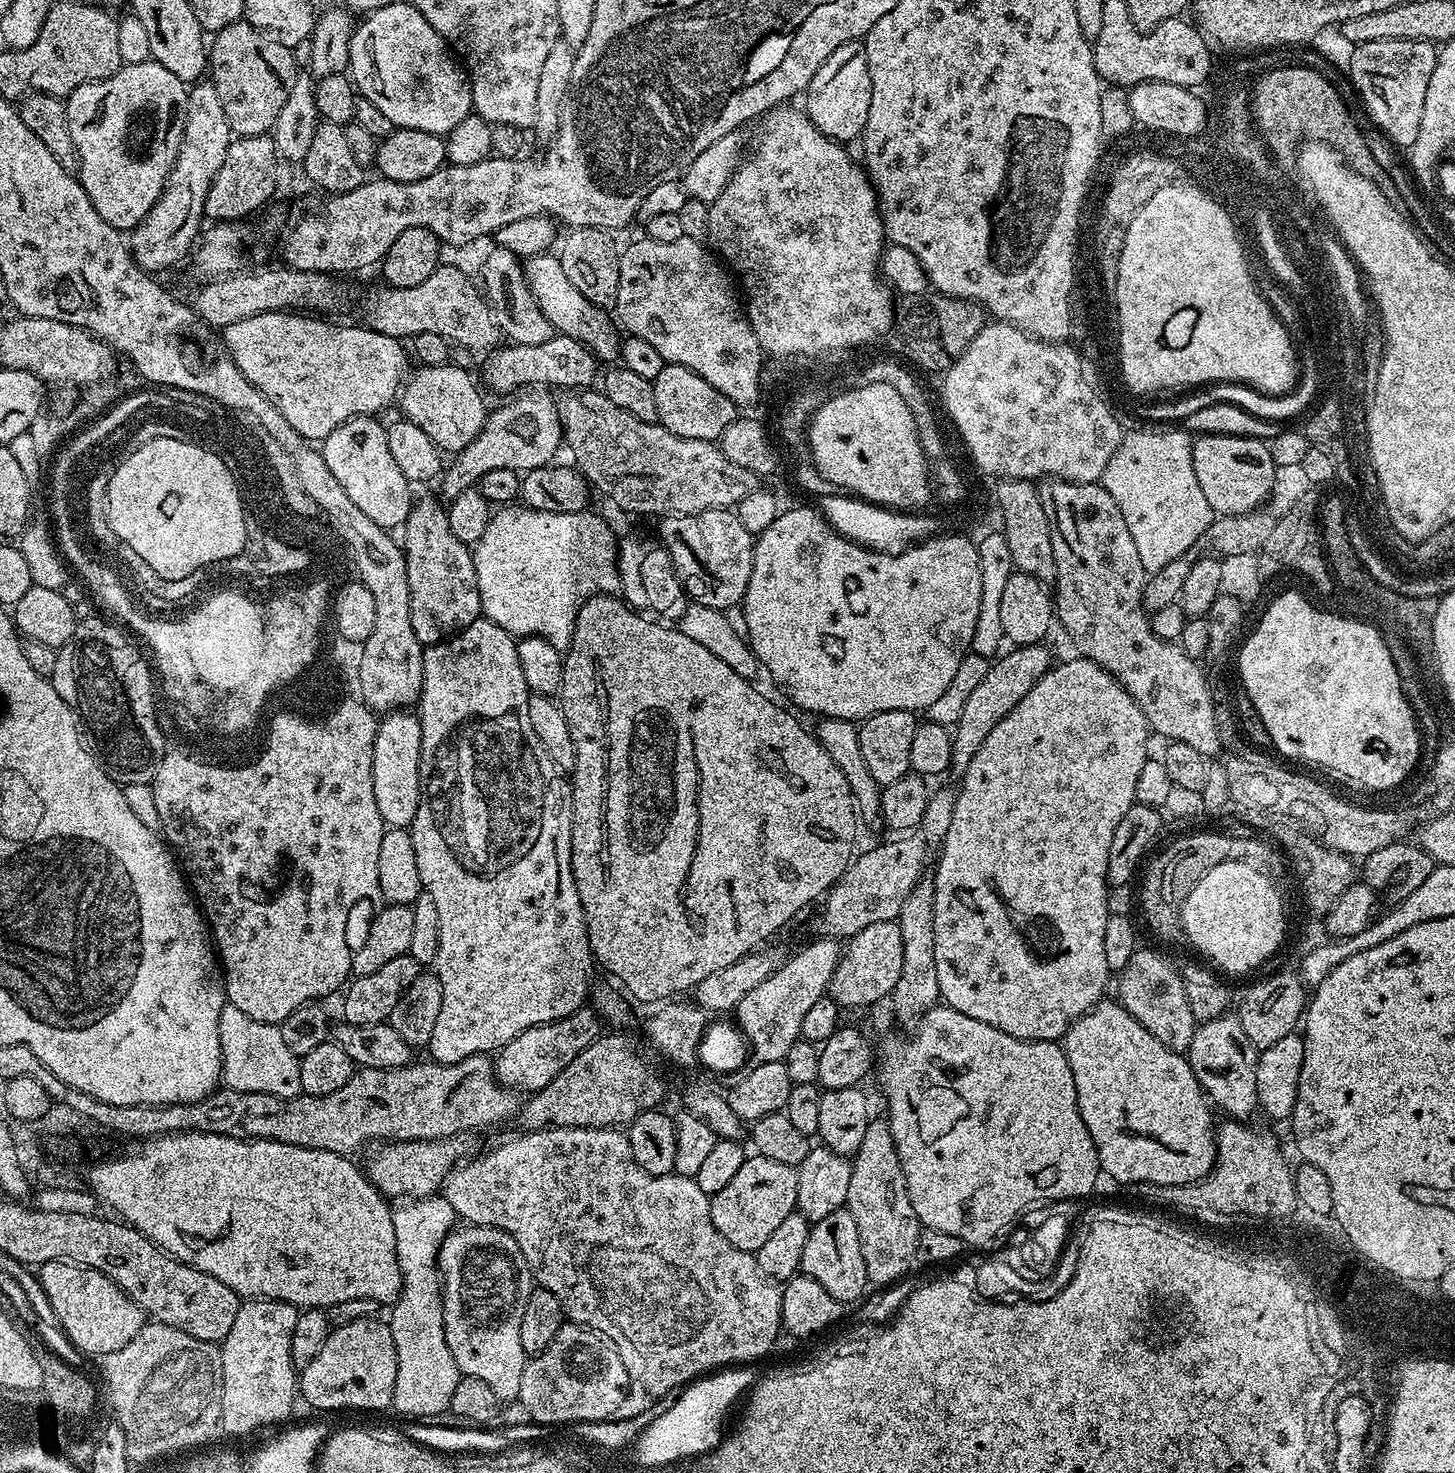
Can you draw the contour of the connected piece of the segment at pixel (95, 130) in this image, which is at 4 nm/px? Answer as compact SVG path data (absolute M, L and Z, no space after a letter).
M151 58L137 64L125 63L113 76L78 86L66 98L70 138L74 140L78 179L86 190L94 210L110 222L110 226L131 230L141 224L146 214L164 192L170 170L184 133L184 111L188 109L186 84L170 74L166 67Z

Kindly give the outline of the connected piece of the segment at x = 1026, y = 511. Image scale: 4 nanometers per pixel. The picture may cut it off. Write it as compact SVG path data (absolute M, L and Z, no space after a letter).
M1001 479L996 488L996 504L1004 511L1002 533L1010 548L1012 567L1045 582L1055 581L1054 546L1050 542L1050 522L1042 510L1039 487L1031 480Z

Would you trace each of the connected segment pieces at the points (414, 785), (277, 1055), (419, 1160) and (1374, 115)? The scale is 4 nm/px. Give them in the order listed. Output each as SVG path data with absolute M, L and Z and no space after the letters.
M408 710L389 712L377 723L374 738L374 802L378 802L378 814L382 814L389 828L411 829L420 805L420 751L422 730L419 715Z
M225 1003L218 1034L222 1048L222 1080L225 1085L243 1092L274 1094L278 1098L294 1098L301 1095L302 1074L300 1057L286 1046L279 1027L266 1022L254 1022L247 1014L242 1014L238 1006Z
M447 1136L445 1140L398 1140L381 1143L371 1149L373 1152L368 1160L366 1175L385 1198L435 1196L441 1191L449 1172L469 1155L464 1142L464 1136Z
M1383 40L1357 44L1351 49L1347 75L1359 99L1364 99L1366 112L1373 125L1384 132L1396 148L1411 149L1418 138L1418 130L1425 123L1422 106L1426 106L1426 86L1438 55L1431 40Z

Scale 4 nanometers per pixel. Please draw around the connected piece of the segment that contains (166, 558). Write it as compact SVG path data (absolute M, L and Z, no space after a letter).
M157 436L156 439L146 442L138 450L127 453L124 456L125 460L120 465L111 469L108 488L108 520L110 526L113 527L114 534L121 539L121 542L126 546L130 546L150 566L151 570L163 579L181 580L186 578L186 574L197 574L207 564L216 564L219 560L231 562L244 548L244 543L248 535L246 534L246 522L244 521L244 501L240 496L240 488L234 478L230 474L230 470L223 465L221 458L215 456L208 449L203 449L191 439L178 440L173 436Z

